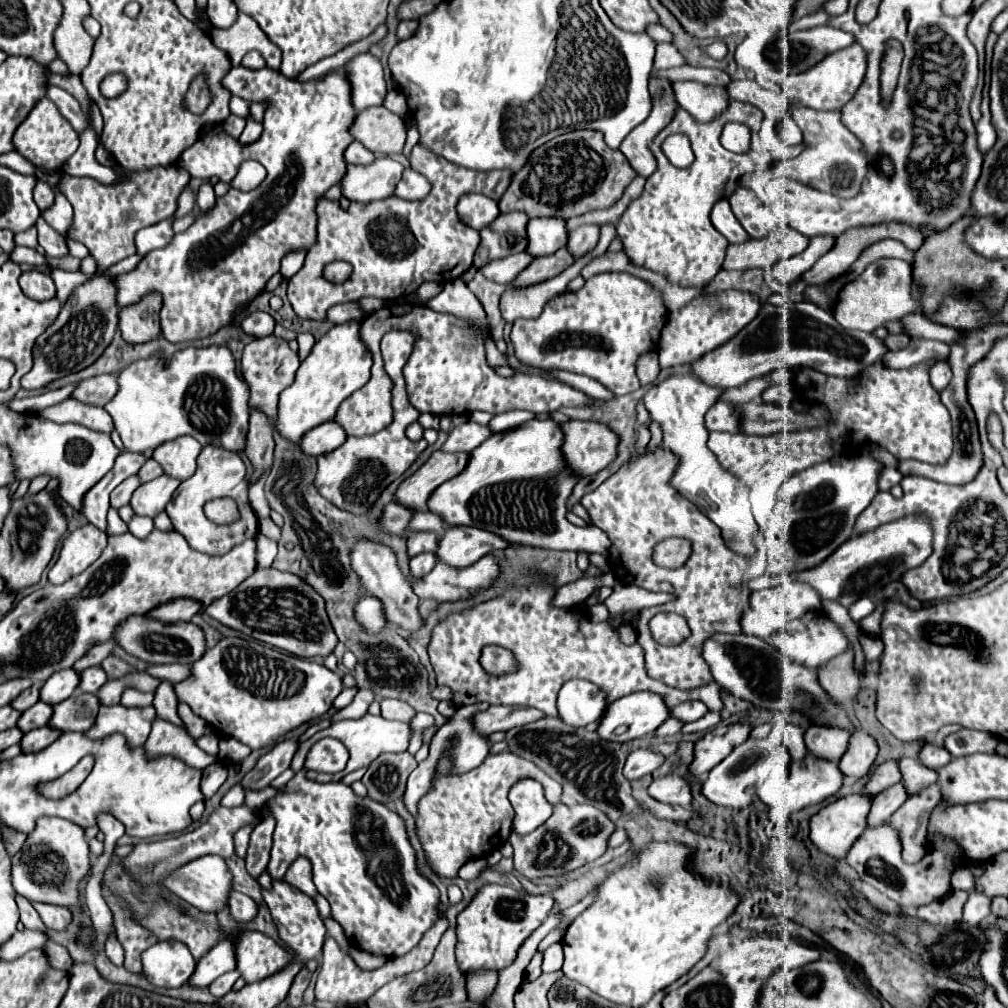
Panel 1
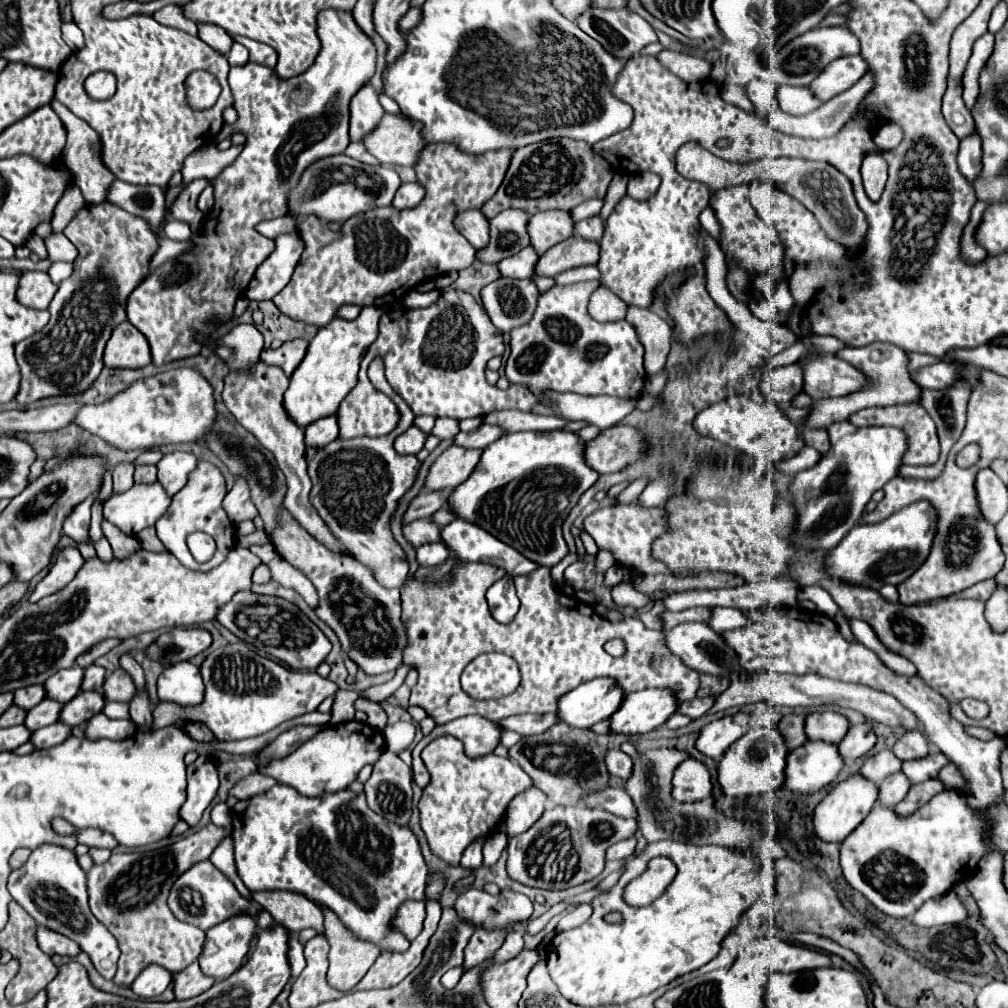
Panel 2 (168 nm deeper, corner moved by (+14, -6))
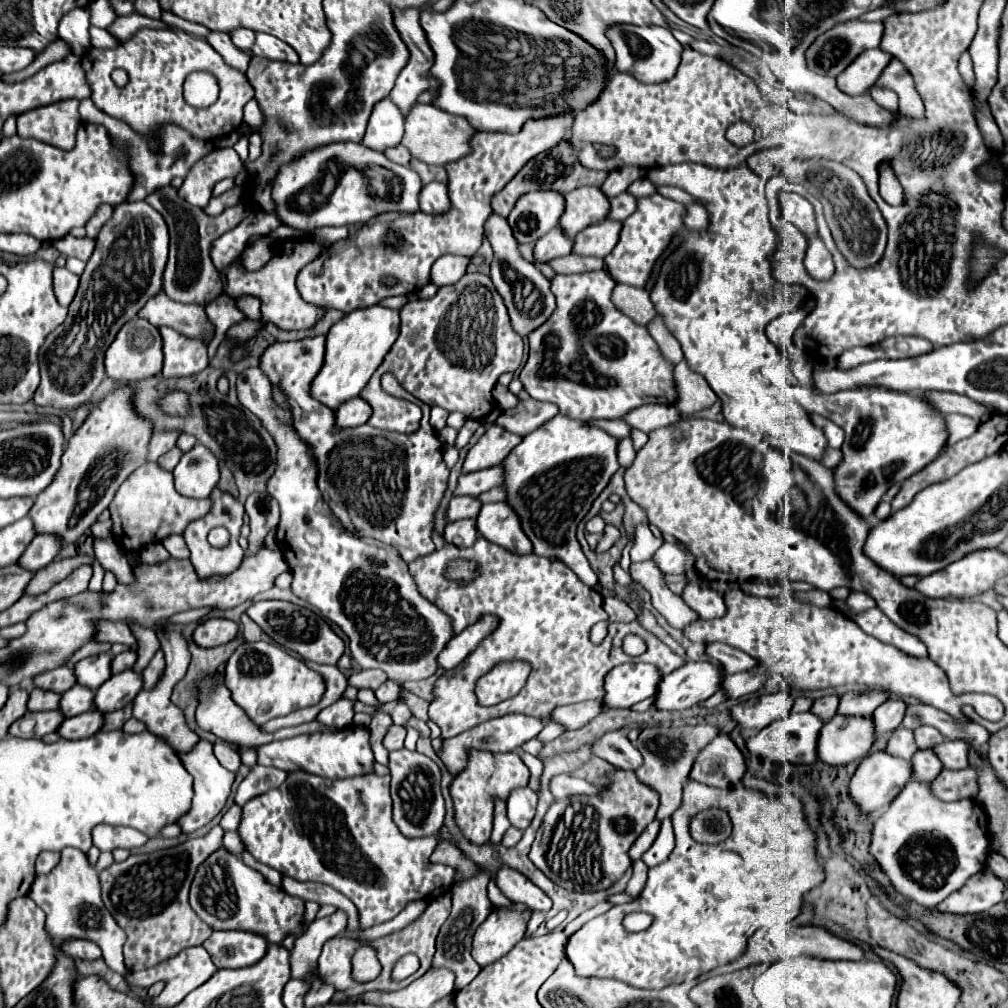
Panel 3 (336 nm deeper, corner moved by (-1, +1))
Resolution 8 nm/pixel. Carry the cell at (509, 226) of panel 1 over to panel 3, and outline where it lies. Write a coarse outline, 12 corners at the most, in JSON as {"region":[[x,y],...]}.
{"region":[[524,194],[508,222],[518,244],[558,226],[564,196]]}

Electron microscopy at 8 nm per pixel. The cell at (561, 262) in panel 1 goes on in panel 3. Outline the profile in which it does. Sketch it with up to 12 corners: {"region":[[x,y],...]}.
{"region":[[612,220],[584,228],[572,254],[608,256],[622,224]]}

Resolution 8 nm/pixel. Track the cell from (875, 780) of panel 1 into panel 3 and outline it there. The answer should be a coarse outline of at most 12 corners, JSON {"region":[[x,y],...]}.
{"region":[[896,728],[886,754],[910,760],[918,748],[912,732]]}

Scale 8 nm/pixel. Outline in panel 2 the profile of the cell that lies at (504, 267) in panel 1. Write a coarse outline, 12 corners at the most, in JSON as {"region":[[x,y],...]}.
{"region":[[533,245],[499,263],[503,277],[529,279],[535,275]]}

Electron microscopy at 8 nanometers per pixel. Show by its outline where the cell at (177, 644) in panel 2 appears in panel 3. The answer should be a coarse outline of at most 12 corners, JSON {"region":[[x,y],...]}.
{"region":[[210,618],[194,630],[200,648],[234,640],[236,622]]}

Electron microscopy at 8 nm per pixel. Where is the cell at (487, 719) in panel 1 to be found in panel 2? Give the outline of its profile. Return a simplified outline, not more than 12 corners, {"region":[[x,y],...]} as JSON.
{"region":[[555,713],[513,715],[499,721],[519,735],[539,735],[559,719]]}

